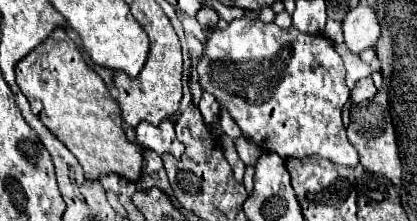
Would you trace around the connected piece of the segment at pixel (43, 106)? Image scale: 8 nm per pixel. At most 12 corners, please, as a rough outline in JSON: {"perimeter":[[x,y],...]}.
{"perimeter":[[64,27],[16,83],[86,179],[138,181],[142,147]]}

